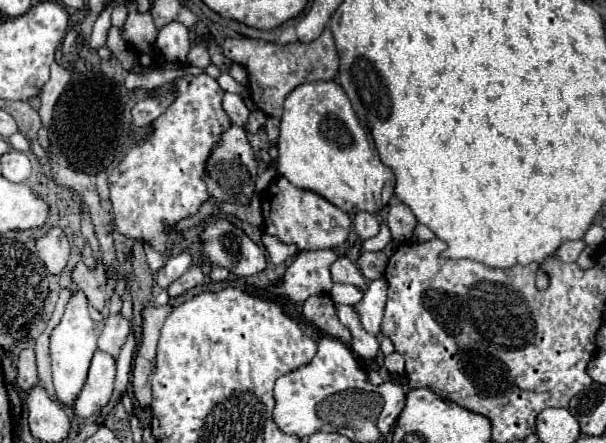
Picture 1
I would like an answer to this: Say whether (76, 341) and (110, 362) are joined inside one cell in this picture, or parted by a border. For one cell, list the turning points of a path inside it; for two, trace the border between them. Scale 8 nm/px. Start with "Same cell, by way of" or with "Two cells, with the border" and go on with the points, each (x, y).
Two cells, with the border (71, 410), (73, 404), (76, 404), (77, 396), (80, 395), (84, 388), (92, 357), (98, 350)

